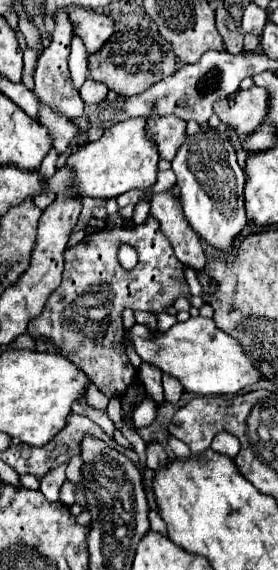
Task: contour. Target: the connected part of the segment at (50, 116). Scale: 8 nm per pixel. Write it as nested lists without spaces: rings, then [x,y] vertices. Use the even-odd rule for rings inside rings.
[[[41,104],[41,112],[39,112],[39,122],[49,130],[51,138],[53,138],[53,146],[59,148],[59,152],[67,150],[67,144],[71,142],[71,138],[75,136],[75,132],[79,130],[71,118],[67,116],[59,116],[55,112],[51,112],[51,108]]]

